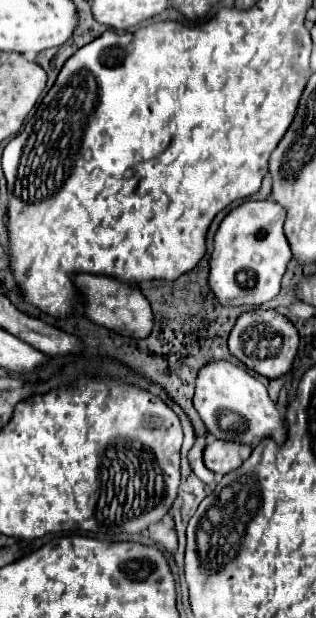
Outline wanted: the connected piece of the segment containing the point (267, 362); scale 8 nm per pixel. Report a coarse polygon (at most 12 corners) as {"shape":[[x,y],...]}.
{"shape":[[274,309],[238,317],[228,347],[268,379],[288,373],[298,331]]}

